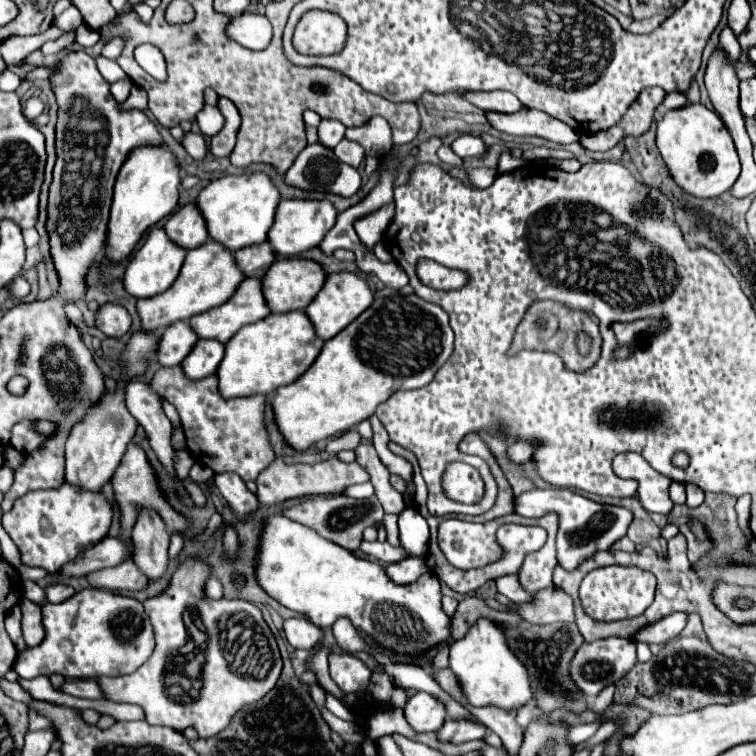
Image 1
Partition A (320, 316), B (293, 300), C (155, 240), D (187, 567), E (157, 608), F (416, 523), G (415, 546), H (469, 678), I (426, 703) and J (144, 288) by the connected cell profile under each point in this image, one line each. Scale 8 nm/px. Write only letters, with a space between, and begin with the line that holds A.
A
B
C J
D E
F G
H
I

